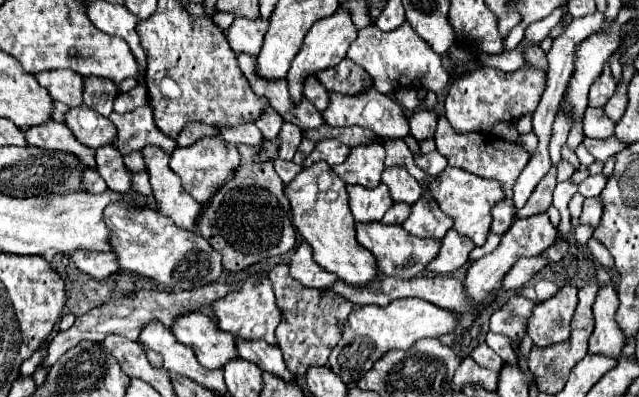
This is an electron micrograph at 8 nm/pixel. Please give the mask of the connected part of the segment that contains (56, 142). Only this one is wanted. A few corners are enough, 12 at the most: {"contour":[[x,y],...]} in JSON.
{"contour":[[59,122],[31,126],[29,146],[75,154],[83,166],[95,168],[95,150],[77,142]]}

